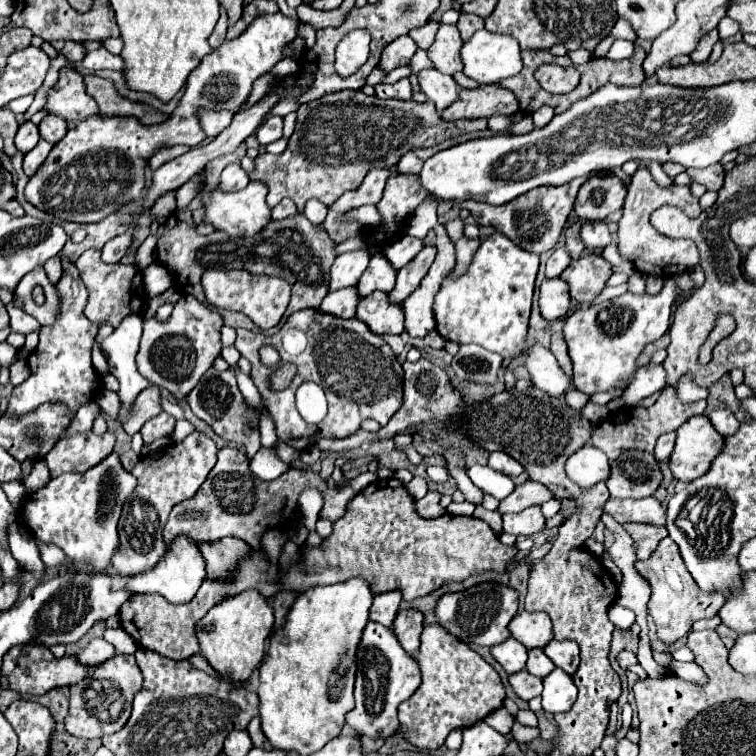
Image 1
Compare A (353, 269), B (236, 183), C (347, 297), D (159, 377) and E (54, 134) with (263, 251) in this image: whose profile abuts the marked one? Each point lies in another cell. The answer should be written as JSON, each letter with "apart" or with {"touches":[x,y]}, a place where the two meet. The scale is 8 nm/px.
{"A":{"touches":[328,273]},"B":"apart","C":{"touches":[321,300]},"D":{"touches":[194,297]},"E":"apart"}

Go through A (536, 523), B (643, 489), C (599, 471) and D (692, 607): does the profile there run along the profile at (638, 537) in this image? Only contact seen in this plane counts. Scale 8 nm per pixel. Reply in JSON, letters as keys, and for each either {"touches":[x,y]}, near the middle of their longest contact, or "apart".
{"A":"apart","B":"apart","C":"apart","D":{"touches":[654,549]}}

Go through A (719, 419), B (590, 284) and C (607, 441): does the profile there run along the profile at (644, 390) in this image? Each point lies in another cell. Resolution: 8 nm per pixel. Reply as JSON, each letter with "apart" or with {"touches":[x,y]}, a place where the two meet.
{"A":"apart","B":"apart","C":{"touches":[622,406]}}

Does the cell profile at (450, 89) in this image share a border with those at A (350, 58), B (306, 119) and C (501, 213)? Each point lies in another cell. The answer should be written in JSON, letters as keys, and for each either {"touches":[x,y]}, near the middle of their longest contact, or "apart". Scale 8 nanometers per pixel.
{"A":"apart","B":{"touches":[434,105]},"C":"apart"}

